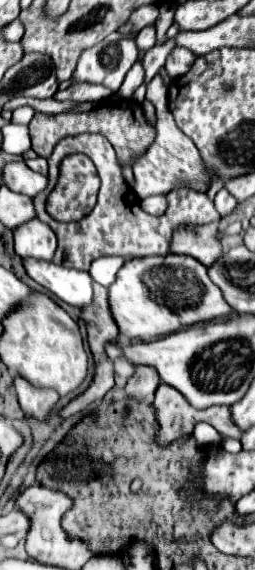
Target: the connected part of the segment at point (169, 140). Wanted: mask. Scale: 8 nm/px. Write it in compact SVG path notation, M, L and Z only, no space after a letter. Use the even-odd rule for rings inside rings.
M156 75L148 84L145 99L149 100L155 107L157 121L156 121L156 140L152 144L150 150L146 150L142 154L142 158L136 160L134 164L134 176L136 176L136 186L134 192L136 196L148 198L154 194L168 194L172 192L178 184L184 184L196 192L208 192L210 188L210 180L208 180L208 172L206 166L200 158L198 148L194 146L194 142L176 128L174 120L172 120L172 113L168 108L168 87L164 84L162 77Z

